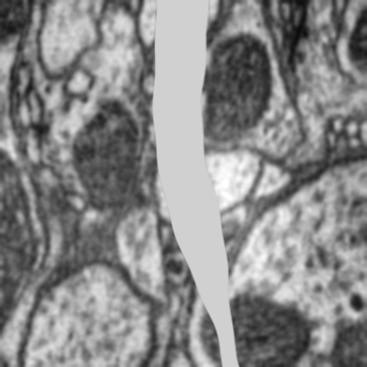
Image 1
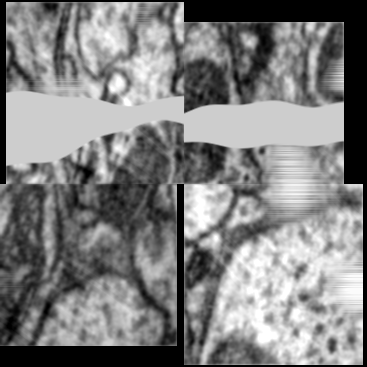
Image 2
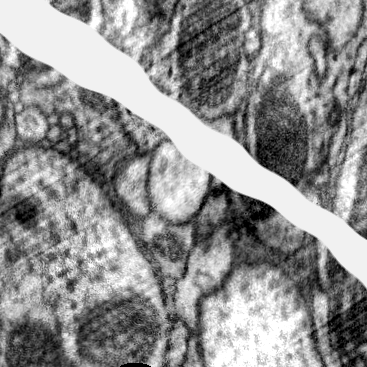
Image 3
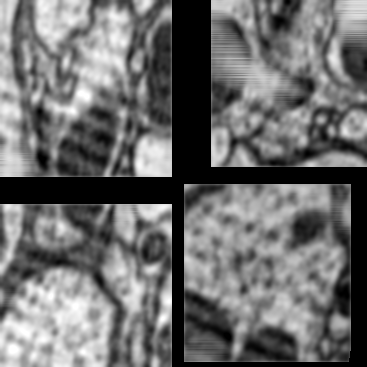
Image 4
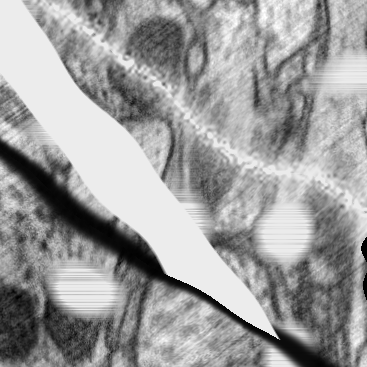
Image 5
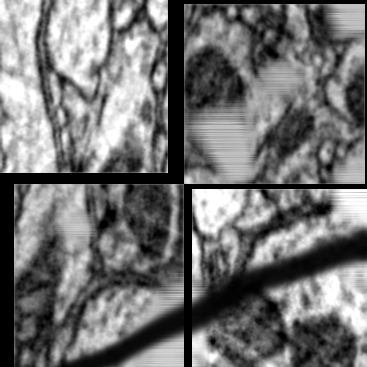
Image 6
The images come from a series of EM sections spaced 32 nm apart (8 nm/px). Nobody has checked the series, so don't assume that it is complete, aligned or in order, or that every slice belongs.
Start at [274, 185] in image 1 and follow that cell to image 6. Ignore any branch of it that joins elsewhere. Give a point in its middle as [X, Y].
[261, 210]

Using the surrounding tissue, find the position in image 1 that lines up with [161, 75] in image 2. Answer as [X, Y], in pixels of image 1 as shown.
[130, 70]

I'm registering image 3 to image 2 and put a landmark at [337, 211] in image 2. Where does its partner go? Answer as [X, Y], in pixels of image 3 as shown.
[46, 155]

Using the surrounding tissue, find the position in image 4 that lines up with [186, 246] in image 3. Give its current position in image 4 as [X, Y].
[139, 250]

